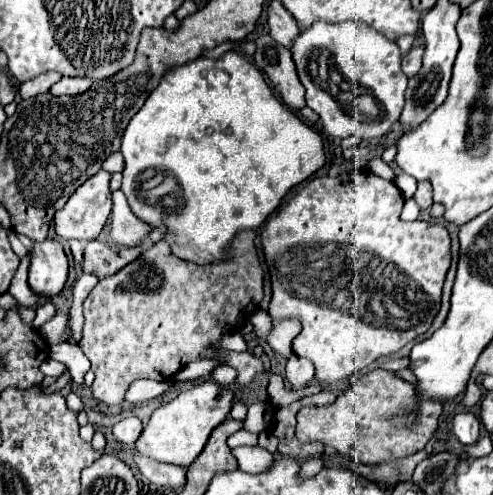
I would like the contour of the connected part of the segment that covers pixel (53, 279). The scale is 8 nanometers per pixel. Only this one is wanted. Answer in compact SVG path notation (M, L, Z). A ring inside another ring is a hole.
M45 239L41 243L33 243L31 251L31 267L29 267L29 285L37 295L57 295L67 281L67 255L61 243L53 239Z

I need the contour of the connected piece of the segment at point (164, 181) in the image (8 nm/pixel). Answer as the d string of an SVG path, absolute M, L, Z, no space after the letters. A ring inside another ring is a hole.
M227 51L219 59L199 57L195 61L189 61L185 65L181 65L181 67L169 69L161 77L161 83L157 85L157 89L153 89L153 93L147 97L145 105L129 121L129 125L125 129L125 135L123 135L121 153L125 157L125 171L123 171L121 191L125 193L131 211L139 219L149 221L149 225L159 227L167 235L179 235L179 241L169 241L173 253L177 257L185 259L185 261L193 261L193 263L199 263L199 265L219 261L223 257L223 253L227 251L229 241L235 237L237 231L241 231L241 229L259 229L263 225L263 221L279 207L281 199L289 193L289 189L299 185L301 181L309 179L325 163L321 137L309 125L305 125L293 111L289 111L281 101L275 99L275 95L271 93L269 85L263 79L261 71L245 55L241 55L237 51Z

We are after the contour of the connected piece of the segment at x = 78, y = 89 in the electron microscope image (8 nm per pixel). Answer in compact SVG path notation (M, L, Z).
M63 77L59 83L55 83L51 87L51 93L53 95L77 95L77 93L83 93L91 87L93 79L83 79L83 77Z

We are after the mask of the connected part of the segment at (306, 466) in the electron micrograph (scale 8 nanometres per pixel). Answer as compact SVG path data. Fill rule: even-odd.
M319 457L319 459L301 461L301 471L299 471L299 475L301 475L303 479L311 479L313 475L317 475L317 473L321 471L321 467L323 467L323 459L321 459L321 457Z

